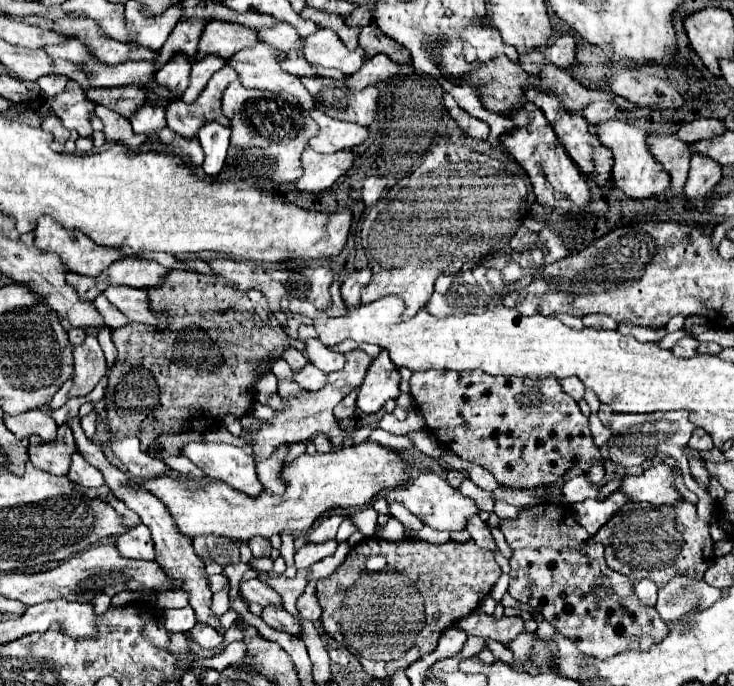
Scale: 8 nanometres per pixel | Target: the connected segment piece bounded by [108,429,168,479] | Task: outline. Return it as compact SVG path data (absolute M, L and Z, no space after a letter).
M108 429L108 435L110 435L112 453L126 465L132 477L152 479L152 477L162 477L168 473L168 467L160 459L150 457L148 453L140 451L140 441L136 437L112 433L110 429Z

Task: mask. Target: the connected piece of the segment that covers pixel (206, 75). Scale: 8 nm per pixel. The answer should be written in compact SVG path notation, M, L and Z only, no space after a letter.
M204 57L204 61L198 61L196 65L192 65L192 73L190 73L190 85L182 95L184 103L192 103L198 99L198 95L202 93L202 89L206 87L208 79L224 67L224 59L220 57Z

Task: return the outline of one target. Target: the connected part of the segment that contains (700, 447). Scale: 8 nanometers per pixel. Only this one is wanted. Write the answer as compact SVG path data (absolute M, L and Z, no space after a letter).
M696 429L696 433L692 433L692 441L688 445L696 451L710 451L714 447L712 437L704 429Z

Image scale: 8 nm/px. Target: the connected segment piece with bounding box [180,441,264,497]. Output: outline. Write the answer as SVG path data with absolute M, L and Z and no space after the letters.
M188 443L180 449L196 467L200 467L210 479L224 481L228 487L258 497L264 489L254 471L254 457L228 443Z

